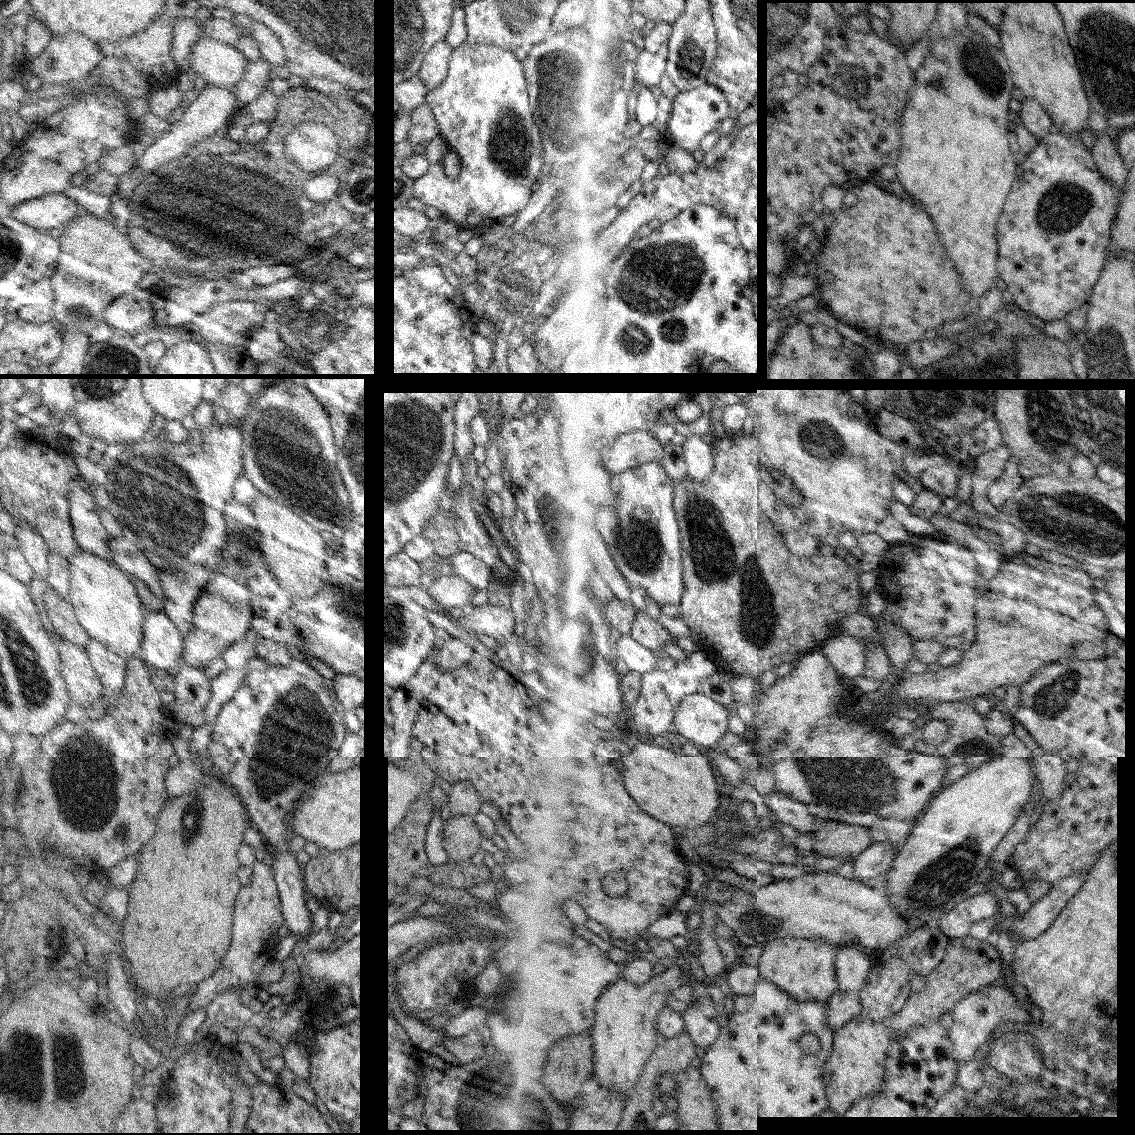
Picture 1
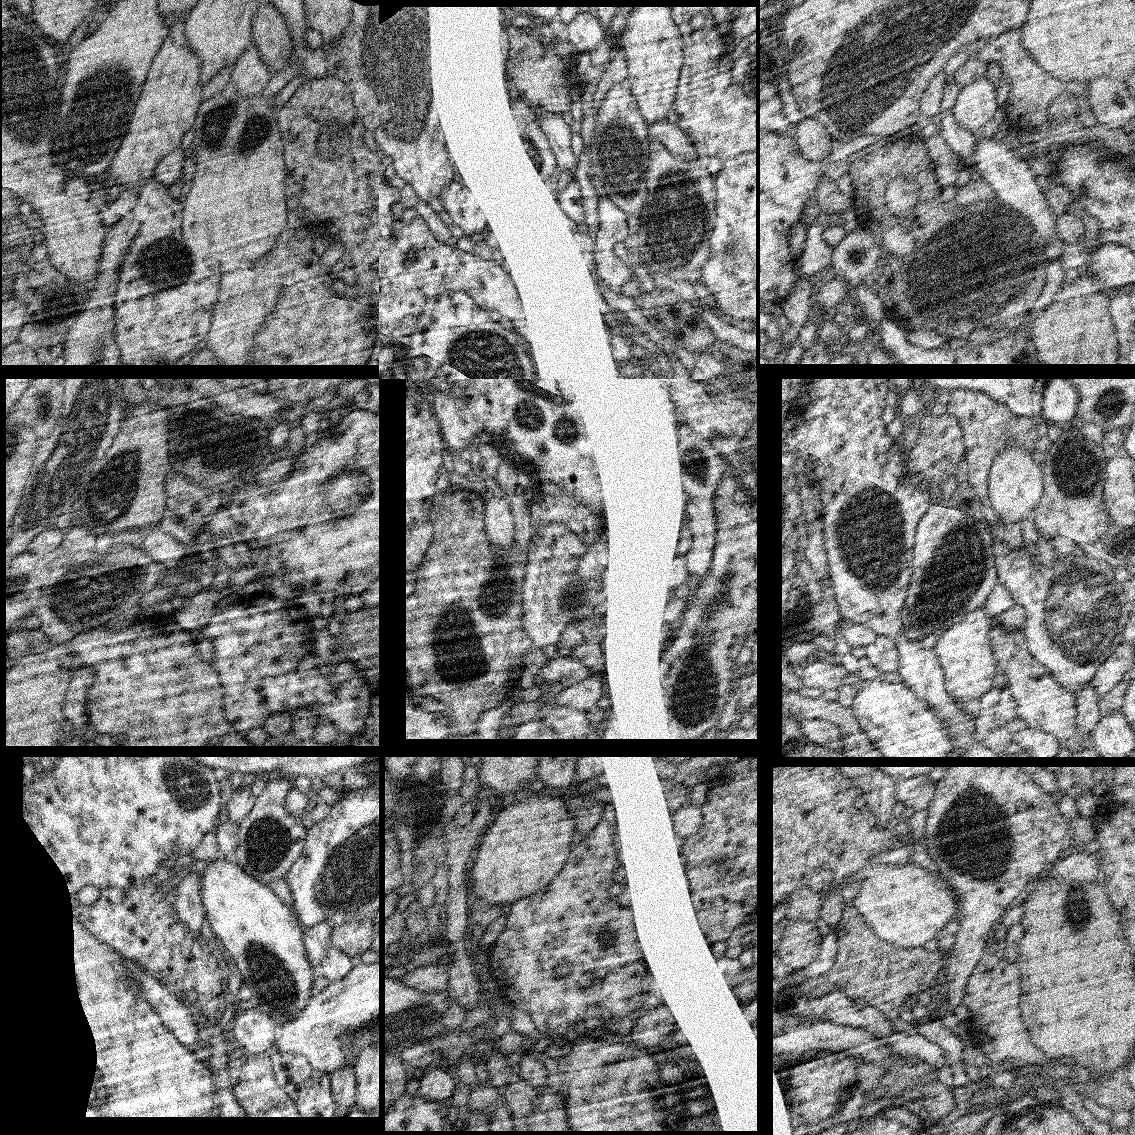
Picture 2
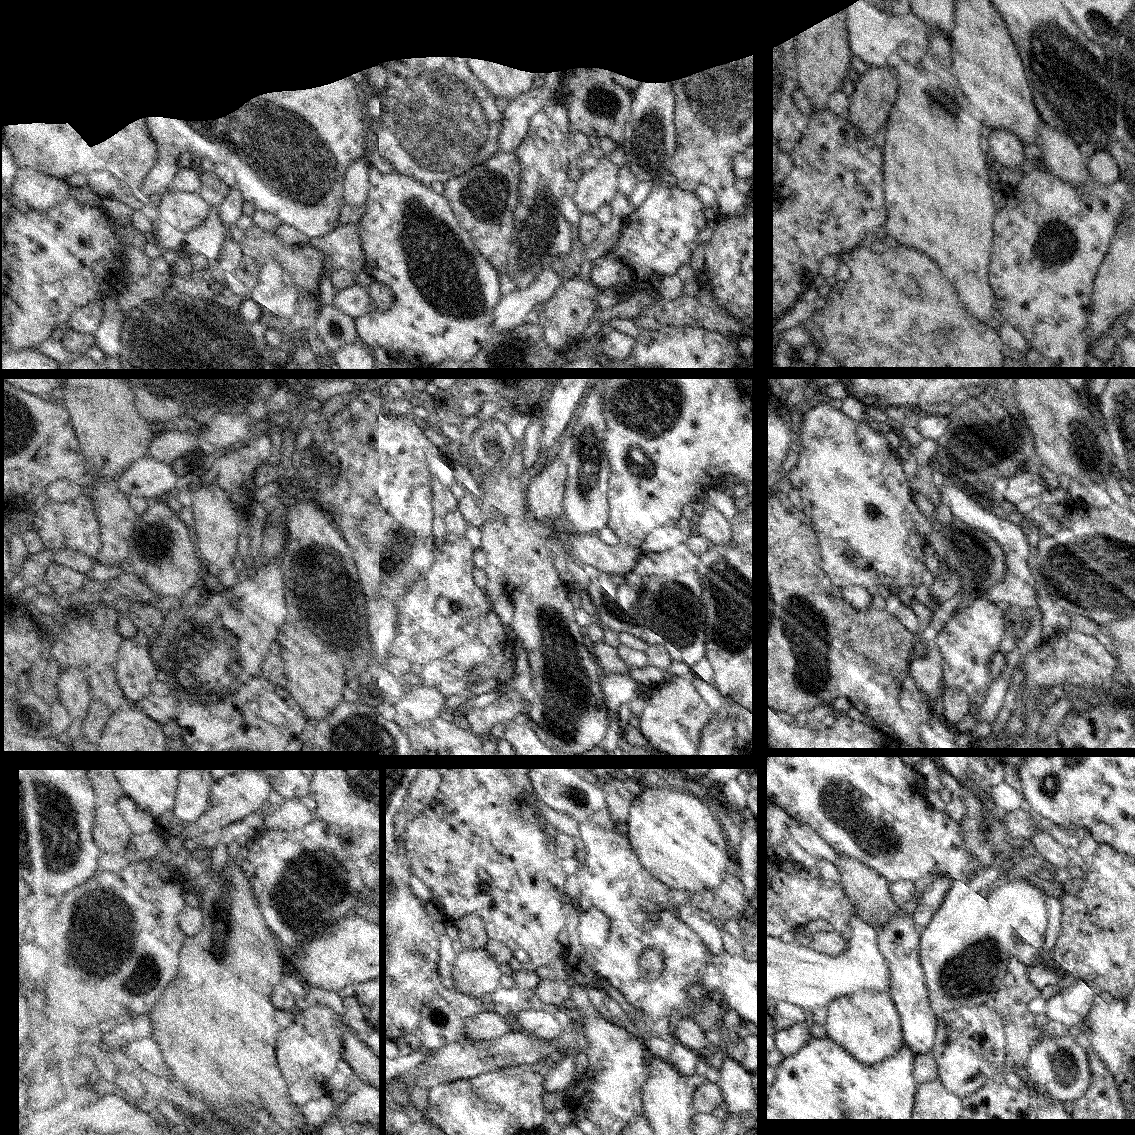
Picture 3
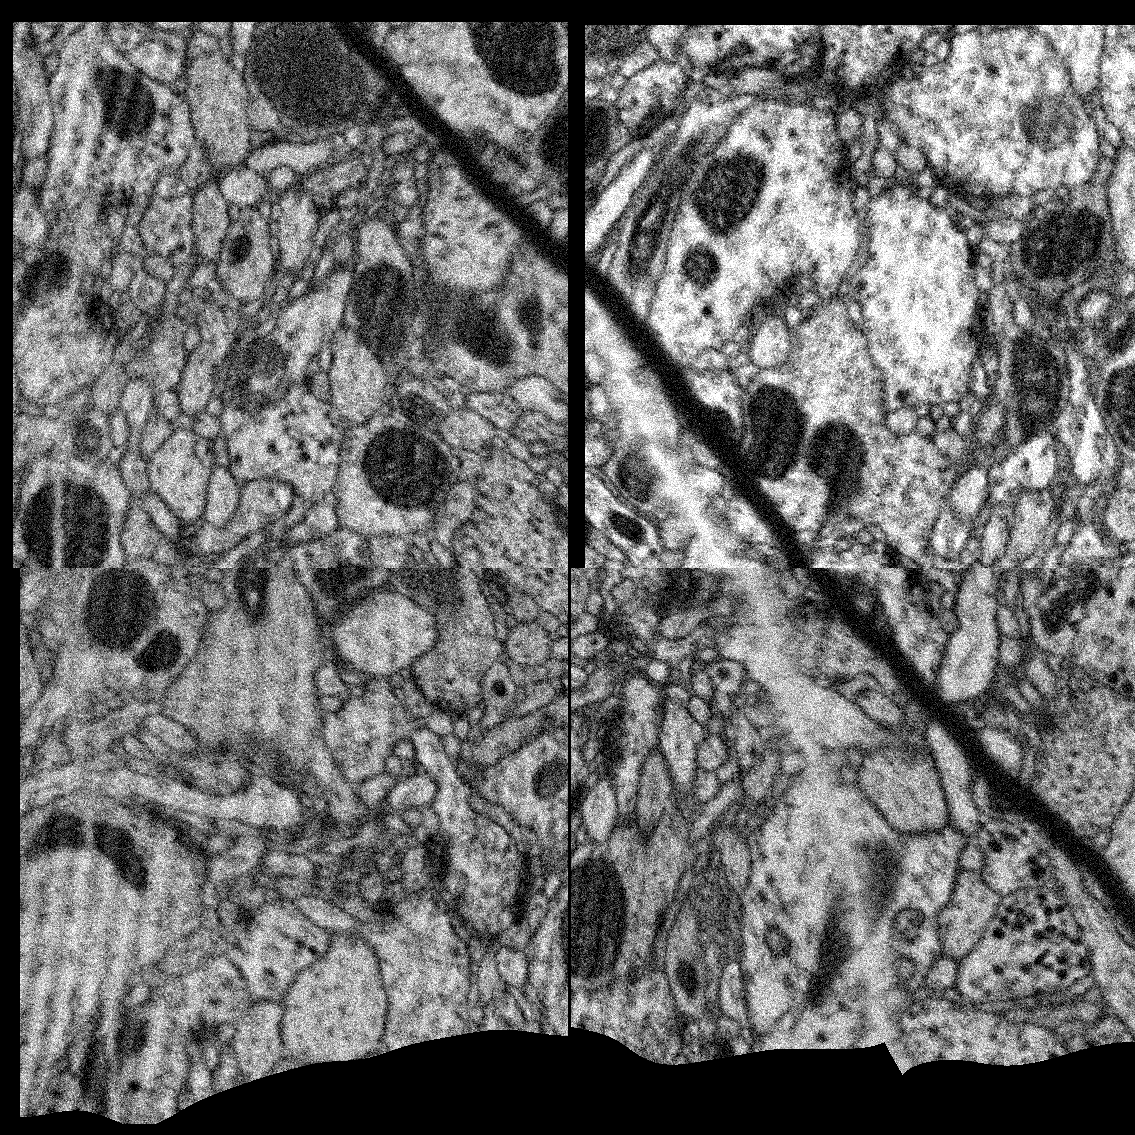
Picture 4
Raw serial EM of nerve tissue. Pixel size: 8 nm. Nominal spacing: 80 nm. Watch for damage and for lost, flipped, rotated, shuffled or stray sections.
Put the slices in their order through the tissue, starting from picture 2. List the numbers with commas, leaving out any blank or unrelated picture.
2, 1, 3, 4

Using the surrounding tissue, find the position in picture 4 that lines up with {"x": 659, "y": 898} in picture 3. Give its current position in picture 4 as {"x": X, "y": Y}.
{"x": 691, "y": 581}

